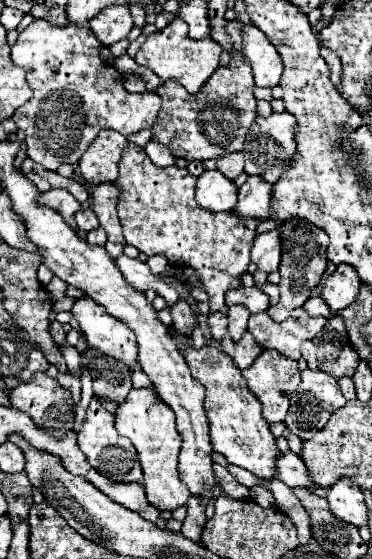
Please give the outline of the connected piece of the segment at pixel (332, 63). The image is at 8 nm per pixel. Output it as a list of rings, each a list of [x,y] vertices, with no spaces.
[[[320,47],[320,55],[328,63],[328,67],[330,67],[330,81],[336,85],[340,81],[340,75],[342,75],[342,63],[340,63],[340,59],[330,49],[326,49],[326,47]]]

